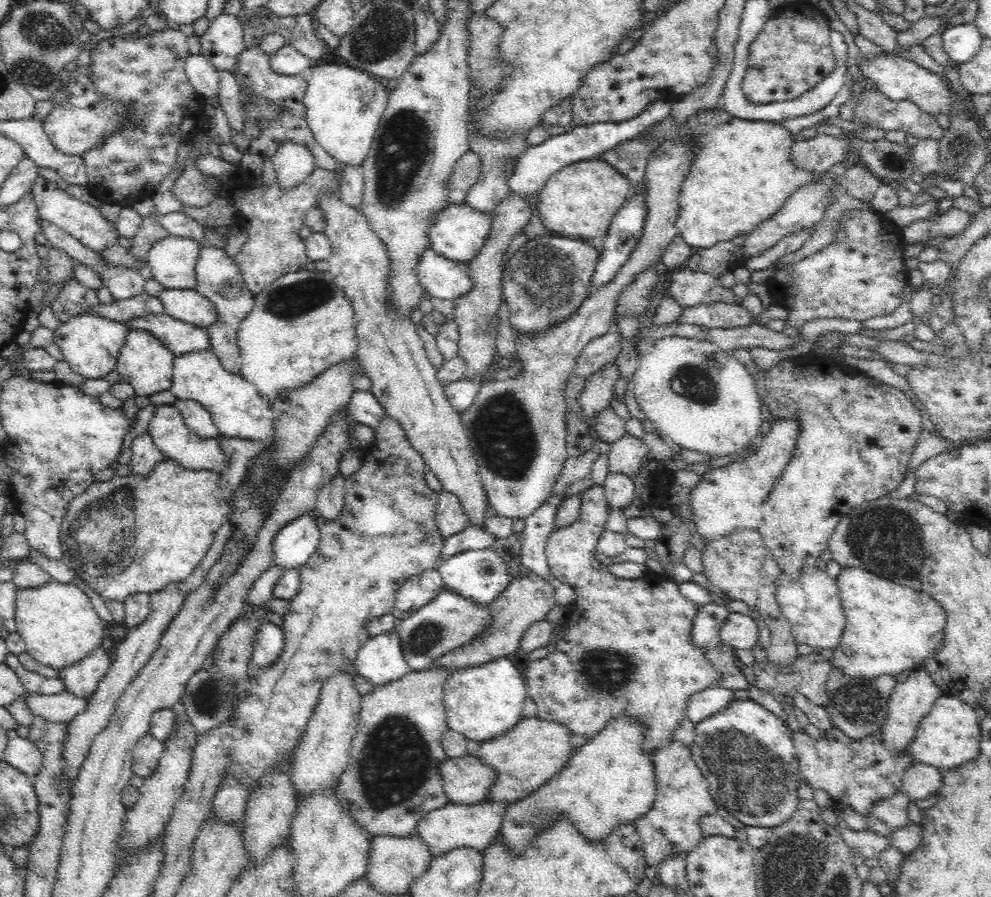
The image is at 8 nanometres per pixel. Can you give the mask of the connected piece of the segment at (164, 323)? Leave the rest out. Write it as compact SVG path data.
M144 314L125 323L129 329L150 331L175 356L189 351L211 350L207 329L182 322L168 314Z

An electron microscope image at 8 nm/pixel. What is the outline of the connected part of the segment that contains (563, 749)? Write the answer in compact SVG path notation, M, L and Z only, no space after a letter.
M523 717L512 727L512 730L507 730L501 736L486 740L480 744L480 749L475 753L475 757L480 762L486 763L495 770L496 782L488 789L485 800L493 800L500 802L505 800L507 804L512 804L525 796L528 796L533 790L538 790L545 782L559 773L566 765L566 762L571 760L576 748L572 747L571 732L563 723L550 722L548 719L534 717Z

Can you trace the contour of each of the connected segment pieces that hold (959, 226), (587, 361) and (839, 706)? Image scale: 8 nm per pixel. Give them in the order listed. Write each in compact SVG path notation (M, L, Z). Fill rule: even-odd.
M954 207L946 212L939 210L930 218L920 219L908 227L902 227L903 242L905 244L927 243L938 236L954 236L970 224L972 217L973 215Z
M610 328L604 336L590 340L576 357L576 366L572 372L574 376L588 378L598 372L604 364L614 361L620 354L620 333Z
M833 667L824 690L827 694L824 705L831 723L848 738L856 741L873 735L884 726L889 713L888 701L897 684L896 677L888 674L876 678L854 678L846 676L842 670Z

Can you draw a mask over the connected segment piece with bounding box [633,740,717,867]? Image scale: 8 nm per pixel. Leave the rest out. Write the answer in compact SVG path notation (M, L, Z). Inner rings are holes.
M672 740L653 752L656 796L652 808L633 822L644 851L645 865L657 867L663 860L674 855L685 855L703 838L699 818L716 813L716 803L708 790L703 771L692 760L687 744Z

